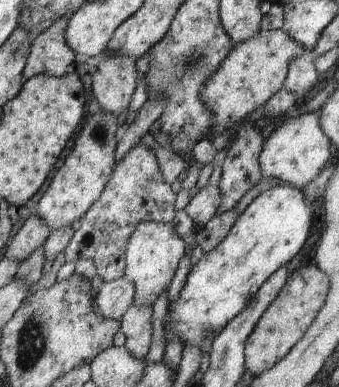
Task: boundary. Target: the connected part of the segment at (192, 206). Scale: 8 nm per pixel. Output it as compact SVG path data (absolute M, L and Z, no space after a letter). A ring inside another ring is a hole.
M209 185L199 190L185 207L184 212L192 218L197 228L204 226L214 215L222 202L218 185Z

